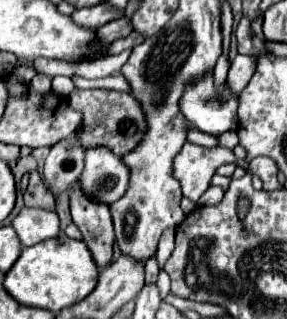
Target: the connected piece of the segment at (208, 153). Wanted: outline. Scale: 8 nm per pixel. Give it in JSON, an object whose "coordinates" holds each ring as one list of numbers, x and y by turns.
{"coordinates":[[186,143,174,161,174,177,182,183,182,193,190,201,198,201,200,195,210,187,212,175,224,163,238,163,248,169,246,163,234,157,230,149,224,147,200,147,194,143]]}

